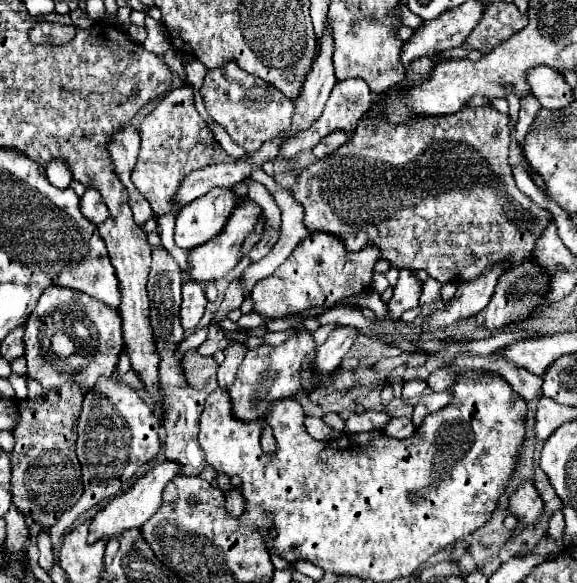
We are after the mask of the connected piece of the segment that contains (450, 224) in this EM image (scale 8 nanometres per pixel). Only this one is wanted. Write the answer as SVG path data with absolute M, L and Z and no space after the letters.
M375 104L371 108L371 112L365 116L365 120L361 120L361 124L357 126L357 132L335 152L331 152L329 156L317 160L315 164L309 164L301 170L297 182L291 188L293 198L303 206L305 212L305 228L309 232L327 232L337 236L347 252L359 252L363 248L377 246L379 248L379 256L383 260L387 260L392 267L401 269L408 268L412 270L427 270L427 274L439 282L453 282L457 278L457 282L465 282L465 280L475 280L487 266L499 264L501 260L509 260L513 264L521 264L529 258L529 252L533 252L533 240L537 240L537 236L541 236L541 232L545 230L545 224L551 222L551 214L545 212L543 208L539 208L529 196L525 196L513 180L511 174L511 166L507 162L507 150L509 150L509 116L497 112L495 108L469 108L467 104L451 114L451 116L415 116L411 120L393 124L383 116L383 110Z

